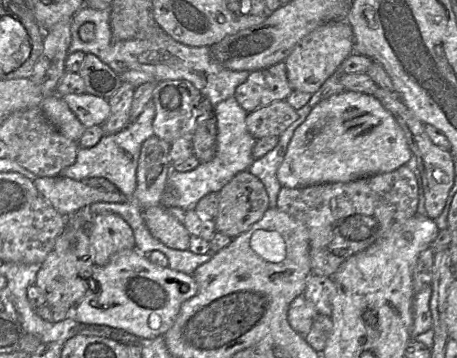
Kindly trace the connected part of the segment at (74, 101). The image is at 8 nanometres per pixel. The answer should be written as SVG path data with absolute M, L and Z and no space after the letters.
M85 92L67 94L62 98L85 128L103 125L110 115L109 101L102 97Z

